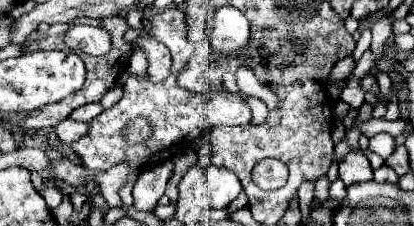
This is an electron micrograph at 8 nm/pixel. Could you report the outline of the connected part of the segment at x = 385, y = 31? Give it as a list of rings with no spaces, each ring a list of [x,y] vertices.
[[[386,16],[382,20],[378,20],[378,22],[374,22],[374,26],[372,26],[372,46],[370,46],[370,50],[376,56],[376,66],[372,68],[374,74],[380,72],[378,70],[378,60],[384,56],[384,44],[386,44],[386,40],[390,36],[392,36],[392,26],[390,26],[390,22],[388,22]]]

